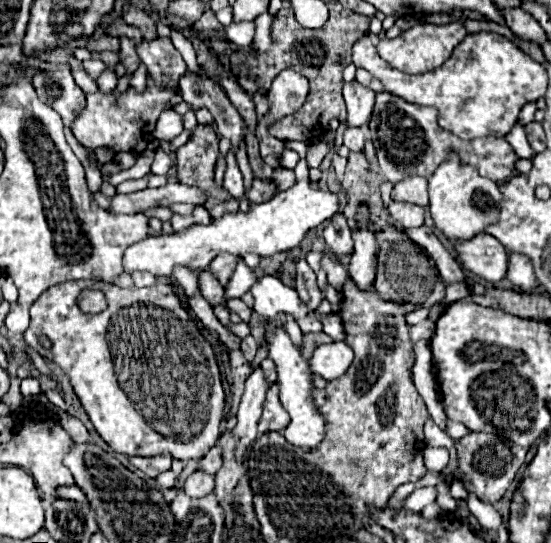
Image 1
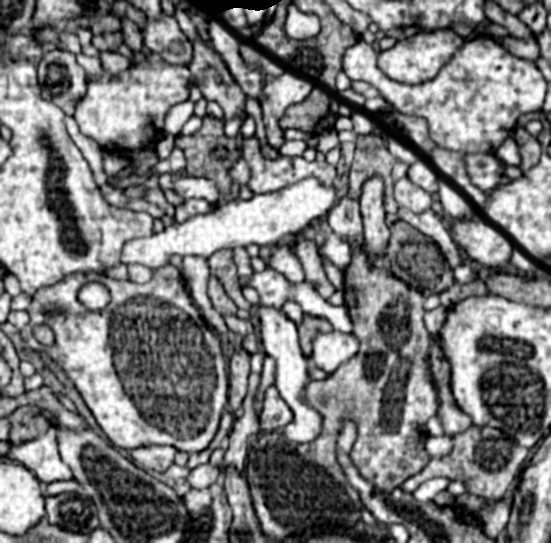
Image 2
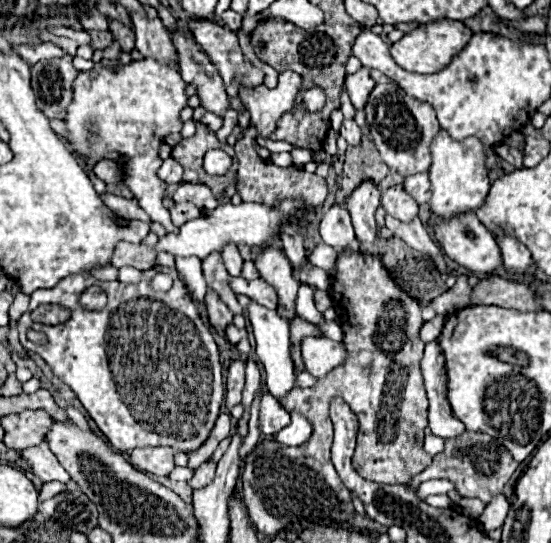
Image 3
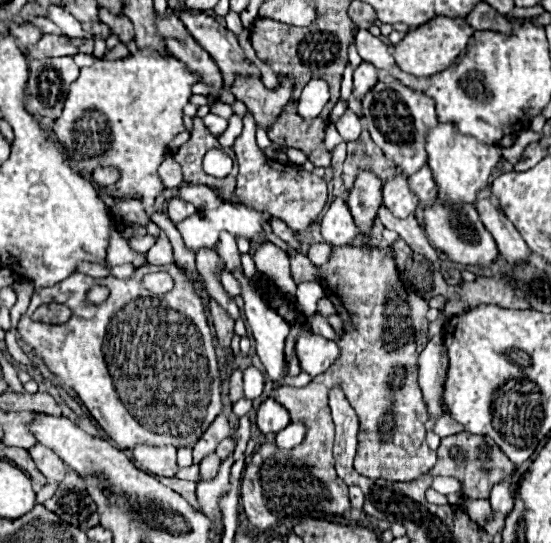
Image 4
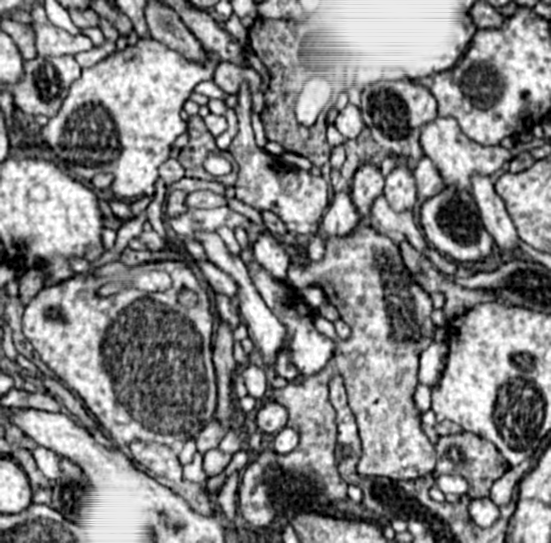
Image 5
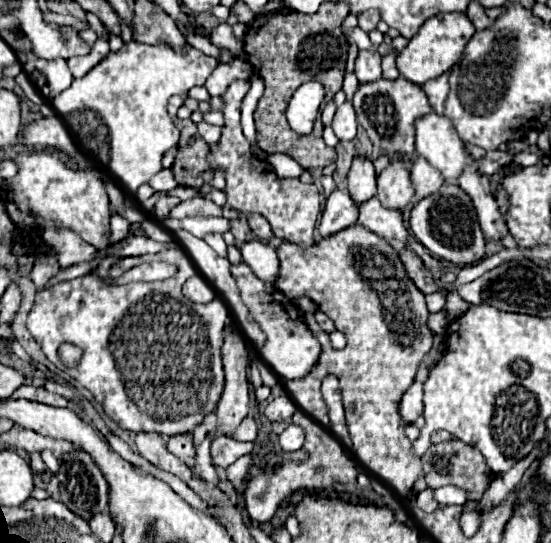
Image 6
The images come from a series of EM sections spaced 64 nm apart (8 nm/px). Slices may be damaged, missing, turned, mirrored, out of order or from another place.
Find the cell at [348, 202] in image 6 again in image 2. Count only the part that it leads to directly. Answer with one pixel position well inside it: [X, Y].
[345, 218]

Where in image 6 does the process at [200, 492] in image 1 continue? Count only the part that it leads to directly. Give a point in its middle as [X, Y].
[225, 451]

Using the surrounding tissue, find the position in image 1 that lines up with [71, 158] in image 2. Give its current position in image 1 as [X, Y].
[67, 163]

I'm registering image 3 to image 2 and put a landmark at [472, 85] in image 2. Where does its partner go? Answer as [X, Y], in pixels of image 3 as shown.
[479, 76]

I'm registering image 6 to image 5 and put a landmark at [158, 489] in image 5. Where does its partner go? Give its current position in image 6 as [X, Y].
[163, 484]

